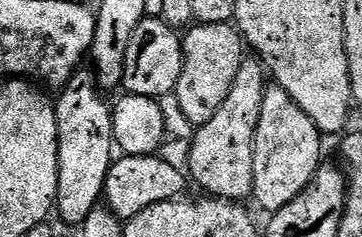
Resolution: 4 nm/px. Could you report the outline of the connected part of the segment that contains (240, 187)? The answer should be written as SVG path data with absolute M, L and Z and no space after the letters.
M246 57L242 60L240 73L236 73L236 81L232 81L232 89L228 89L228 97L220 109L203 127L193 133L194 144L190 147L190 171L194 179L203 187L203 192L219 199L235 201L249 200L254 194L254 142L256 141L256 125L260 125L260 105L264 105L264 93L268 86L268 71L263 60L258 57Z

